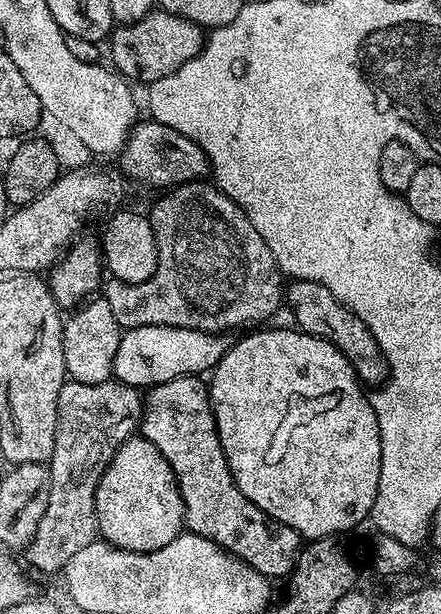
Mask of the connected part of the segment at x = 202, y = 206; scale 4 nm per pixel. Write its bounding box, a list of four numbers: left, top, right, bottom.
[102,180,285,334]

